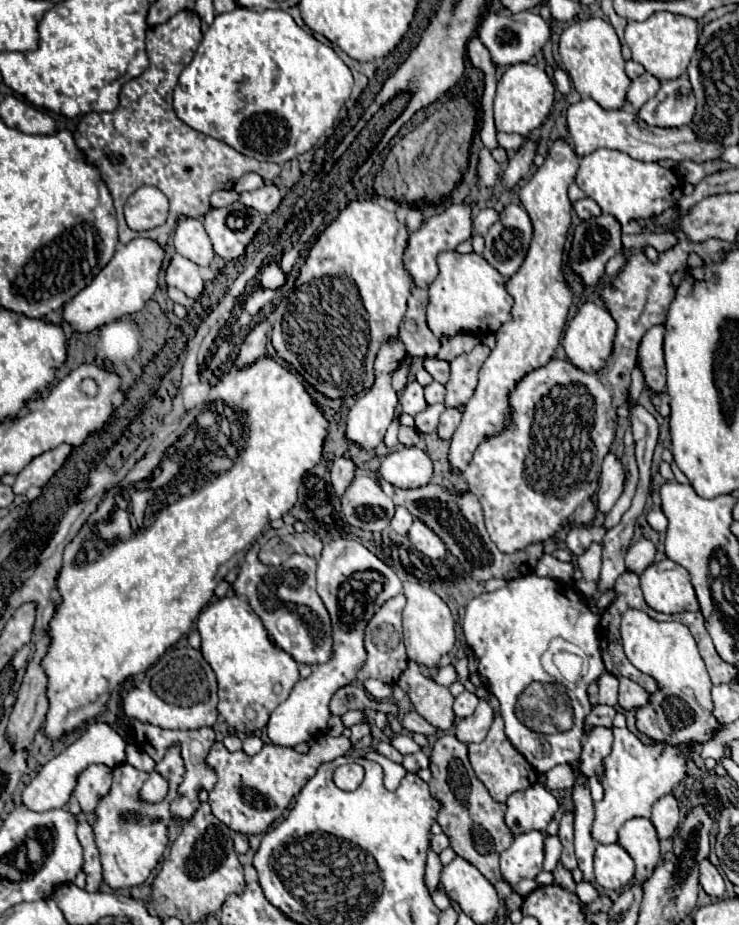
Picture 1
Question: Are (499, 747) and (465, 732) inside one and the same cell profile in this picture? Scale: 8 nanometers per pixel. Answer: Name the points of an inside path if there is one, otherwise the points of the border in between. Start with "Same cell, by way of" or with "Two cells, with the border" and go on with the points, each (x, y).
Two cells, with the border (467, 745), (483, 742), (492, 725), (492, 720), (494, 720), (494, 711), (490, 704), (485, 700), (479, 699)

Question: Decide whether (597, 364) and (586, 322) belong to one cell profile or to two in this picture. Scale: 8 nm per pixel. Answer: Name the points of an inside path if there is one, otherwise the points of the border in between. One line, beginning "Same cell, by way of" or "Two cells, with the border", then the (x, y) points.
Same cell, by way of (594, 354)

